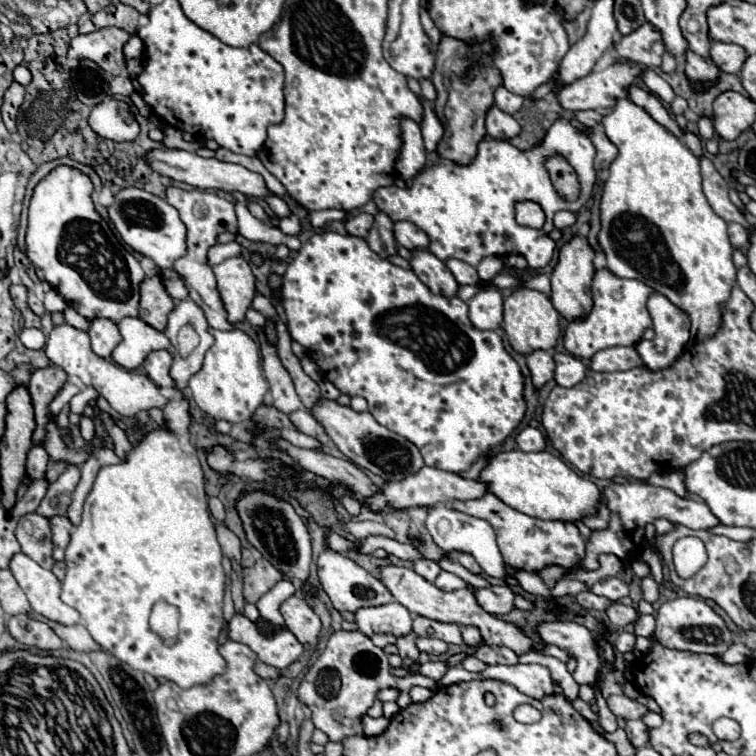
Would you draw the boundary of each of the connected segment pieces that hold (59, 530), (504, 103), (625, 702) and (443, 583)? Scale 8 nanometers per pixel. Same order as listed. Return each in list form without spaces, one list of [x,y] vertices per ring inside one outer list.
[[[70,521],[65,527],[55,527],[55,525],[53,525],[53,535],[55,535],[53,539],[55,539],[55,545],[57,545],[57,547],[63,549],[67,547],[67,543],[70,541],[72,526]]]
[[[499,87],[499,89],[495,91],[495,105],[497,105],[501,111],[505,111],[505,113],[515,115],[515,113],[521,109],[521,105],[523,105],[523,97],[509,93],[505,87]]]
[[[611,695],[605,699],[607,701],[607,707],[611,709],[611,713],[615,717],[621,717],[621,719],[639,719],[647,713],[647,707],[625,697],[625,695]]]
[[[441,573],[437,579],[435,579],[435,585],[441,589],[441,591],[455,591],[455,589],[463,589],[467,583],[463,579],[459,579],[457,575],[453,573]]]

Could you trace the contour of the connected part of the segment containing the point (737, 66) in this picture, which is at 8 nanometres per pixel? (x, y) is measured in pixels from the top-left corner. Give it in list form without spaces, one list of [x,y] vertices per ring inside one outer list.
[[[713,41],[711,57],[723,73],[737,73],[737,71],[741,71],[741,67],[747,59],[747,53],[745,53],[743,47],[735,45],[735,43]]]

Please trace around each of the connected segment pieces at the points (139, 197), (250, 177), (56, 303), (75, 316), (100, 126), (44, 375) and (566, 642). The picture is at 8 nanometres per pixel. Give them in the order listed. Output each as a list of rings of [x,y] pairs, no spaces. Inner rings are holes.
[[[123,189],[115,195],[115,203],[109,207],[109,217],[115,223],[115,229],[121,233],[123,241],[131,245],[141,255],[147,255],[155,261],[155,265],[163,269],[171,269],[173,263],[187,253],[185,247],[185,223],[179,219],[179,213],[165,199],[145,191],[145,189]]]
[[[153,149],[151,153],[147,153],[147,159],[151,163],[151,167],[161,173],[167,175],[169,179],[175,181],[183,181],[191,187],[197,189],[223,189],[223,191],[239,191],[243,195],[251,195],[251,197],[267,197],[271,195],[271,191],[265,185],[265,179],[259,173],[253,173],[249,169],[245,169],[243,165],[235,165],[235,163],[225,163],[219,159],[203,159],[197,153],[189,153],[189,151],[177,151],[177,149]]]
[[[49,291],[49,293],[45,293],[45,309],[47,309],[47,313],[57,313],[57,311],[63,311],[65,307],[67,307],[67,303],[61,299],[61,295],[57,293],[57,291]]]
[[[67,307],[65,311],[65,321],[71,325],[71,327],[75,327],[75,329],[81,329],[81,331],[87,331],[91,325],[89,325],[89,321],[87,319],[83,319],[77,311],[73,311],[71,307]]]
[[[105,99],[89,115],[93,131],[111,141],[133,141],[139,135],[139,123],[125,101]]]
[[[49,365],[43,369],[35,369],[31,373],[31,381],[29,381],[29,395],[31,395],[31,403],[35,409],[35,431],[33,431],[33,443],[35,445],[43,445],[45,435],[47,435],[47,423],[51,421],[51,411],[49,411],[49,403],[55,399],[55,395],[59,393],[59,389],[63,387],[63,383],[67,381],[67,373],[61,367]]]
[[[553,621],[541,623],[539,635],[545,643],[561,647],[577,661],[577,671],[573,673],[573,677],[579,685],[589,685],[597,679],[603,661],[599,643],[587,627],[571,621]]]

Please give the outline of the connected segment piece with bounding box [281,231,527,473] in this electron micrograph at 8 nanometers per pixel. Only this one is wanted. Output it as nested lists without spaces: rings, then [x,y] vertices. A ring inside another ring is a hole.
[[[333,231],[313,235],[307,243],[303,243],[303,247],[297,251],[295,259],[287,265],[287,271],[283,275],[281,299],[283,299],[283,309],[287,315],[287,329],[289,329],[291,339],[301,343],[307,349],[309,357],[319,365],[323,377],[327,381],[331,381],[343,395],[349,395],[349,397],[359,395],[359,397],[367,399],[369,413],[377,419],[377,423],[381,423],[383,427],[395,431],[397,435],[405,437],[407,441],[411,441],[421,451],[425,465],[431,465],[431,467],[437,467],[443,471],[451,471],[451,473],[463,473],[473,465],[473,461],[477,457],[487,453],[491,447],[503,445],[505,439],[519,427],[519,423],[525,415],[525,409],[527,409],[527,403],[523,397],[525,377],[523,377],[517,361],[507,353],[501,337],[495,331],[481,331],[481,329],[473,327],[473,323],[469,321],[469,311],[467,311],[465,301],[461,301],[459,297],[443,297],[443,295],[431,293],[417,279],[417,275],[413,271],[397,267],[391,261],[373,253],[369,249],[369,245],[365,243],[365,239],[359,239],[353,235],[339,235]]]

